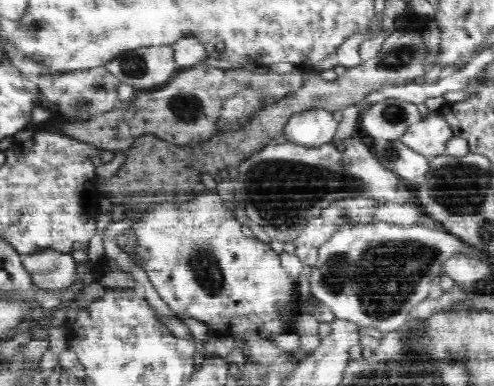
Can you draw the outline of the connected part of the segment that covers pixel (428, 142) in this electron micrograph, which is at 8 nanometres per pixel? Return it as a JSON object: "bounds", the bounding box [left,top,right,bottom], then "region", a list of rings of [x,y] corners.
{"bounds":[401,112,453,158],"region":[[[430,112],[423,121],[411,125],[401,138],[402,143],[413,152],[421,153],[425,158],[447,154],[447,143],[453,137],[443,117],[435,117],[436,112]]]}

